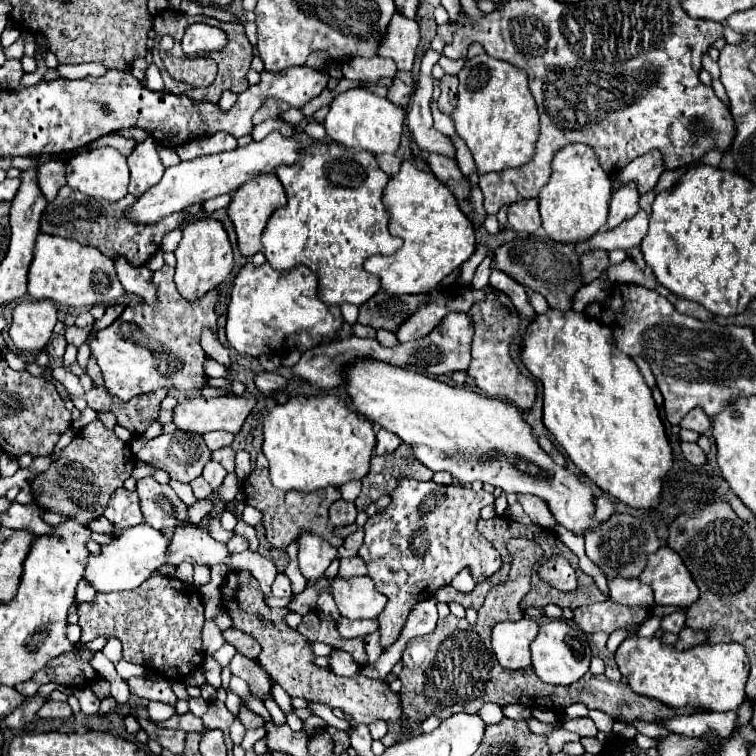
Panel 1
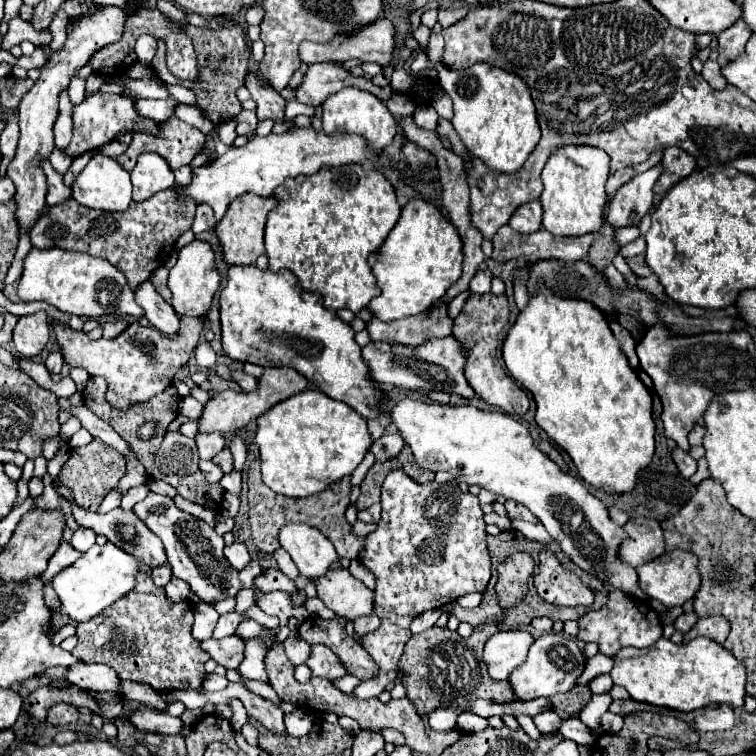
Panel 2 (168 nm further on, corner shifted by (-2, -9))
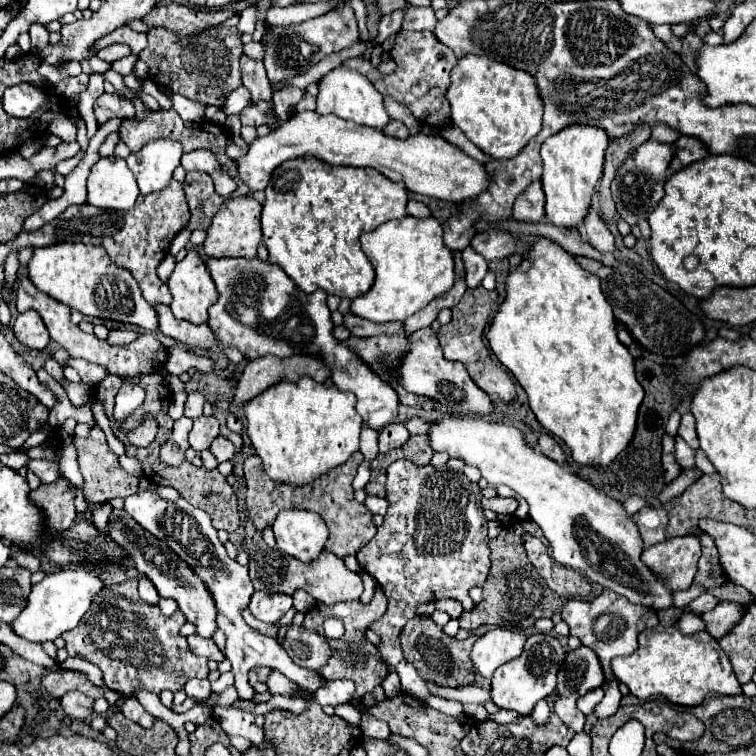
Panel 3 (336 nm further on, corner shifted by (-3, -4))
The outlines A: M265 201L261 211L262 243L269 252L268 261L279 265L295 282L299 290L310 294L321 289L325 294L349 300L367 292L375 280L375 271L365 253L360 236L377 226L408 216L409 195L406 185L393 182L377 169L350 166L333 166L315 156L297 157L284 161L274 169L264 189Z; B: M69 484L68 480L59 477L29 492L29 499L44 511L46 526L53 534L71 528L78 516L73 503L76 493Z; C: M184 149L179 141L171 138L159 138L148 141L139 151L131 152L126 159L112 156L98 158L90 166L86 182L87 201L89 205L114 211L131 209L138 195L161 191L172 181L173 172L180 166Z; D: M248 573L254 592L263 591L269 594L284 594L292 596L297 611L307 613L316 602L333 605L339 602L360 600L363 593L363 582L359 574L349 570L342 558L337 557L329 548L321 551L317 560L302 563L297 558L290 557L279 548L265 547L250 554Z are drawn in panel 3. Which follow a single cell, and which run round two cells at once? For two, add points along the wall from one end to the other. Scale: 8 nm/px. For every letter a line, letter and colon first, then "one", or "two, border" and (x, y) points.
A: one
B: one
C: two, border (126, 159), (125, 162), (132, 172), (140, 193)
D: two, border (292, 595), (297, 589), (302, 589), (316, 601)

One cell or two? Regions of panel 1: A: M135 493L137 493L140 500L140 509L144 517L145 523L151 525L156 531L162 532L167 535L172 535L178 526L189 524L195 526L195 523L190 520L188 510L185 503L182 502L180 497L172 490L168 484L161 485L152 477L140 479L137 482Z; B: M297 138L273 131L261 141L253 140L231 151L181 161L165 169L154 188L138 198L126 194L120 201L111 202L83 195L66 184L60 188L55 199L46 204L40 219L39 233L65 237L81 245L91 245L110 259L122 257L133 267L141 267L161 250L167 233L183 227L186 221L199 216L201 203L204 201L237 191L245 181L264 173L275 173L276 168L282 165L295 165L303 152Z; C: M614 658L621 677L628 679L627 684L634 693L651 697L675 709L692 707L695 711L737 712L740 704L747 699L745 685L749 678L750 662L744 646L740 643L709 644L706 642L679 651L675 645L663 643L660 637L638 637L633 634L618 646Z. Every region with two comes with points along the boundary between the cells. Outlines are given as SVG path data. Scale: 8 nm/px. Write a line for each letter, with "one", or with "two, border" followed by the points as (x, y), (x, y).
A: one
B: two, border (136, 197), (126, 215), (133, 222), (146, 224), (191, 204), (200, 204)
C: one

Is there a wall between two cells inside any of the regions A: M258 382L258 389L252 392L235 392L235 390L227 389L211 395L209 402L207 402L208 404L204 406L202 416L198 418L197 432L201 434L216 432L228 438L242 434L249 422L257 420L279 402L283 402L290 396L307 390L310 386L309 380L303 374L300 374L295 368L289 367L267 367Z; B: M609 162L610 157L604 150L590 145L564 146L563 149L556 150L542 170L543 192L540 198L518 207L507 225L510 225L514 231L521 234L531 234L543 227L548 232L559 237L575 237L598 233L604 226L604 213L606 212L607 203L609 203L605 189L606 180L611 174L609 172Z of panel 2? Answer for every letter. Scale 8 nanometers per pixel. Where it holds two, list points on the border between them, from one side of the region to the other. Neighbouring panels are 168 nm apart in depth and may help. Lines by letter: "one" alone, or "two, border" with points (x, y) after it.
A: one
B: two, border (539, 198), (542, 209), (542, 227)

